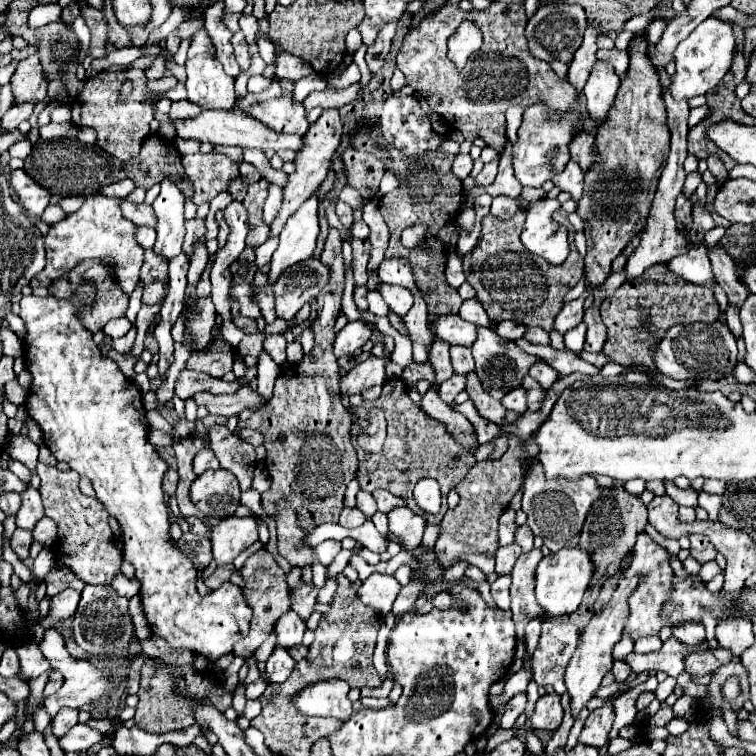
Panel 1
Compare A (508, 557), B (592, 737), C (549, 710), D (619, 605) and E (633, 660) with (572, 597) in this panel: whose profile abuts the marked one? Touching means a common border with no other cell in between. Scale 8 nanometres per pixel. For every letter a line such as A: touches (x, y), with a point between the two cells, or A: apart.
A: apart
B: apart
C: apart
D: apart
E: apart

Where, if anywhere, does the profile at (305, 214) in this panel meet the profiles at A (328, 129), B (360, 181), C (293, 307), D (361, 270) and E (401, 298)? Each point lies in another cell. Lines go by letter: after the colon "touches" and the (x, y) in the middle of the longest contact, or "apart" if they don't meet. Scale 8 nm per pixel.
A: touches (295, 212)
B: apart
C: touches (290, 266)
D: apart
E: apart

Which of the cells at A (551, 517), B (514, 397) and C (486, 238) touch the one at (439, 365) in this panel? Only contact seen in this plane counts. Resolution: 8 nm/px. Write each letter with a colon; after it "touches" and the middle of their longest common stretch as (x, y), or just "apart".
A: apart
B: apart
C: apart

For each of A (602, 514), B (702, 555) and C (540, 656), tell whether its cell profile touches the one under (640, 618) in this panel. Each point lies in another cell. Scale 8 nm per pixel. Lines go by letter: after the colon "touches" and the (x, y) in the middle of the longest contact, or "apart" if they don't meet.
A: touches (615, 571)
B: apart
C: apart

